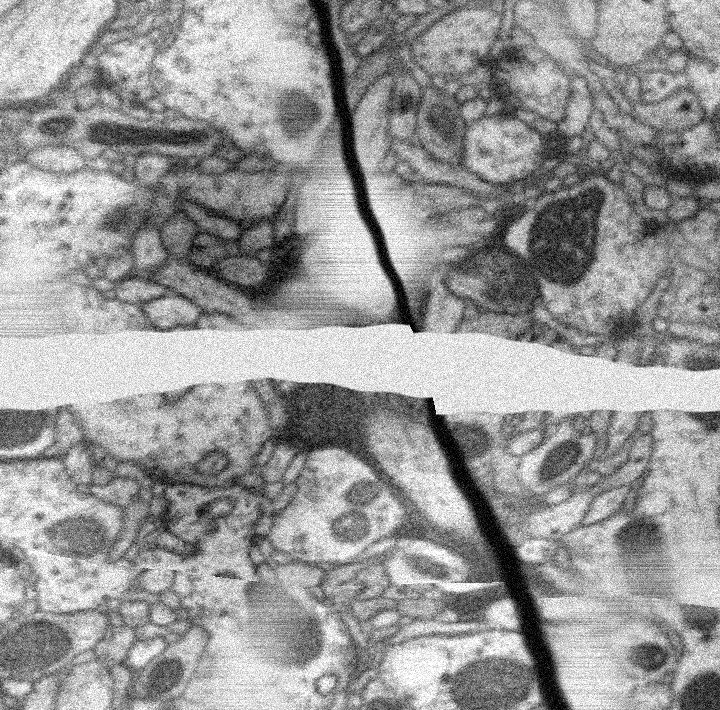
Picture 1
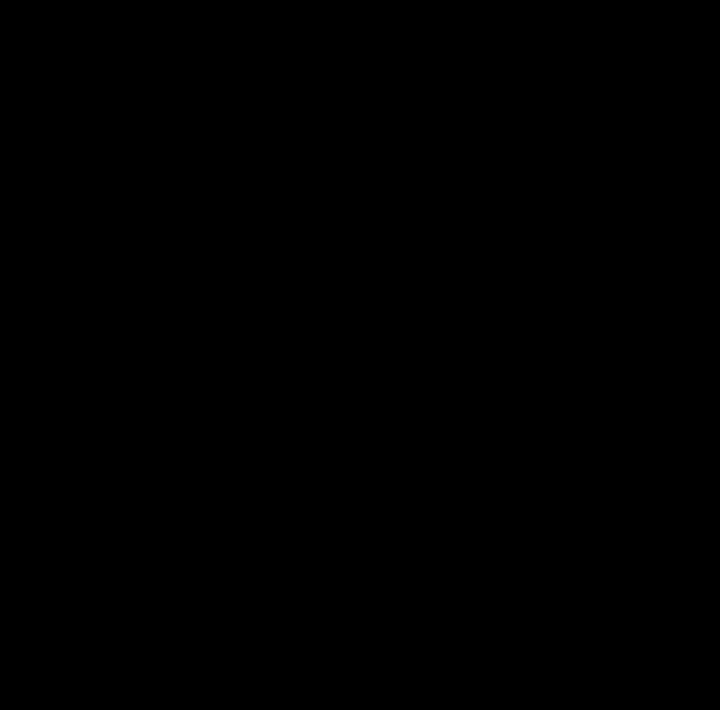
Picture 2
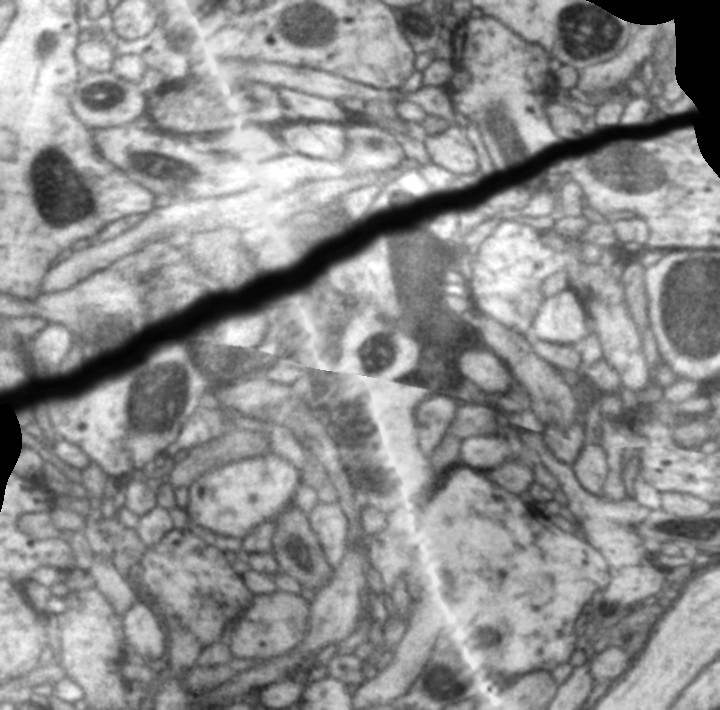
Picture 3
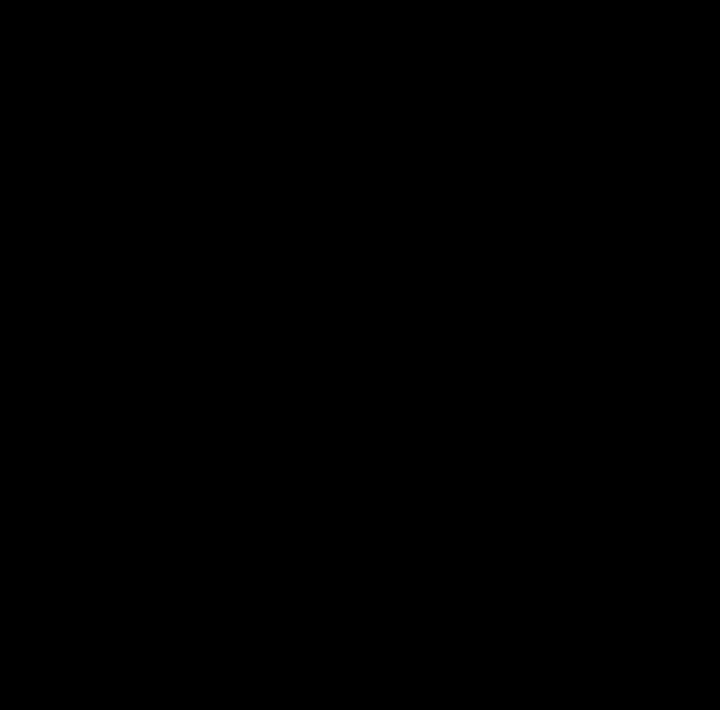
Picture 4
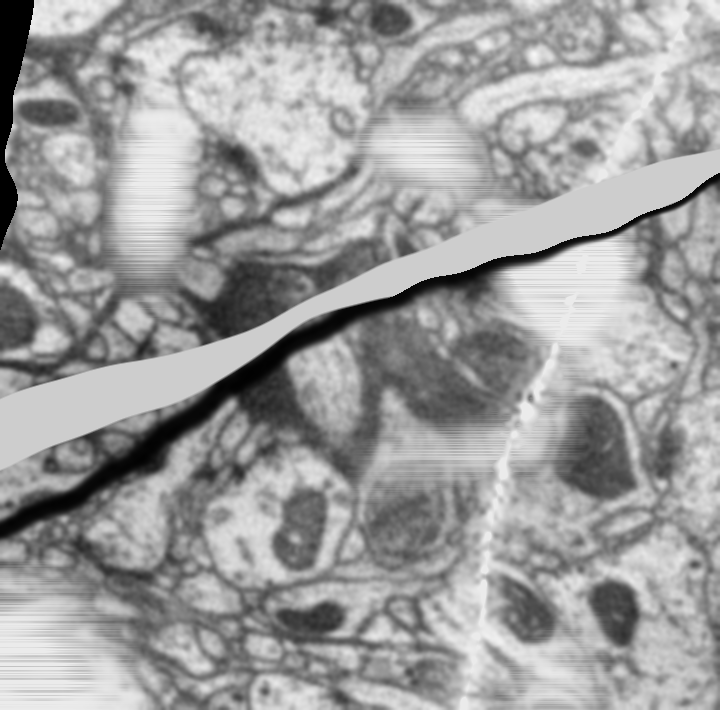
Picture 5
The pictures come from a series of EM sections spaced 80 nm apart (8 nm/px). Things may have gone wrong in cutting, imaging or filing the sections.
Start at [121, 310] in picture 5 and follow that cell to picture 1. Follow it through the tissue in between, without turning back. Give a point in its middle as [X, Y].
[168, 314]

